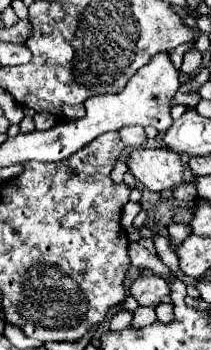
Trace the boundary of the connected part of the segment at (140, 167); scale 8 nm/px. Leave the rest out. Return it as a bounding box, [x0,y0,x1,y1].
[128,149,184,191]

